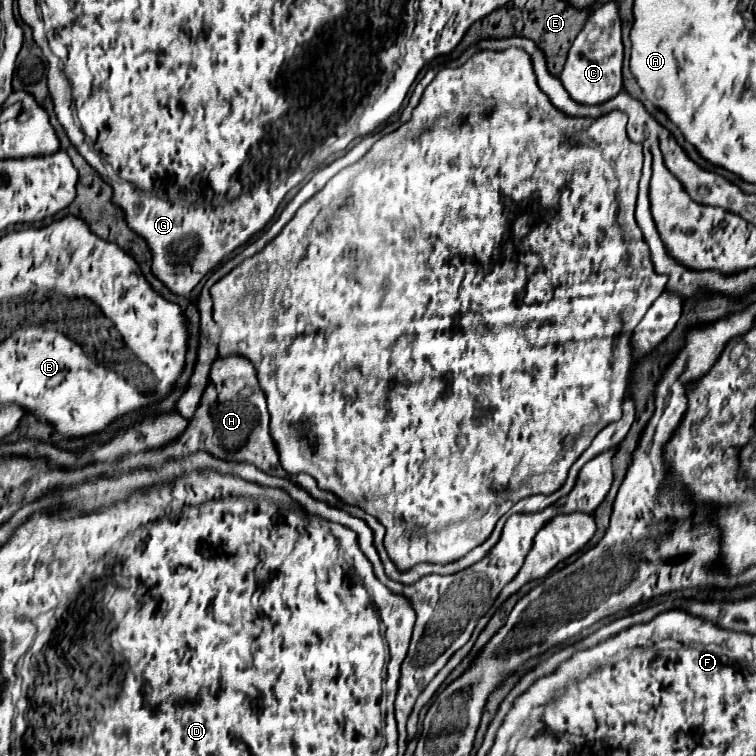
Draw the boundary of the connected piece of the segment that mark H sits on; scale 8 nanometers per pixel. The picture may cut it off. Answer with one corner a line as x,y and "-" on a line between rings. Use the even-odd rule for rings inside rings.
226,356
218,358
212,366
210,384
204,392
204,400
196,410
196,416
188,424
188,432
176,442
178,448
168,446
166,462
188,458
194,452
208,452
226,462
254,464
270,476
290,478
288,472
278,464
278,450
270,434
270,414
264,400
264,394
258,386
256,370
244,356

